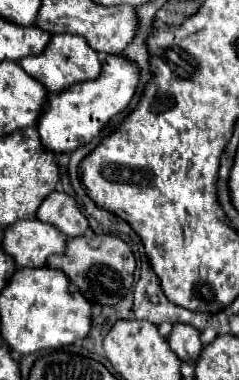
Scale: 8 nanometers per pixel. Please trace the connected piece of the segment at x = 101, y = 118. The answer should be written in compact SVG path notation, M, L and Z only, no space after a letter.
M107 56L103 60L103 70L97 80L75 84L75 88L67 88L67 92L55 94L51 92L51 112L39 120L39 136L43 136L43 142L53 152L73 152L81 148L83 144L91 142L101 134L101 128L105 128L111 118L121 114L129 104L131 98L139 86L141 70L139 66L129 60L127 56Z

